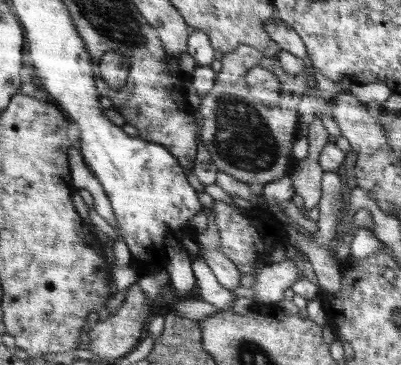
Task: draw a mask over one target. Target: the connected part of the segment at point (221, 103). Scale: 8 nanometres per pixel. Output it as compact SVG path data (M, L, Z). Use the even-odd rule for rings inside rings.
M241 44L232 52L225 53L221 63L223 68L216 73L213 88L200 97L201 103L198 109L194 110L199 113L199 117L203 121L200 140L209 152L213 164L217 166L218 172L229 173L229 176L250 185L264 186L268 182L288 175L295 162L292 146L297 136L299 123L297 118L298 104L308 91L308 74L301 71L296 75L290 75L283 71L277 57L265 57L255 48L245 44ZM254 67L265 68L265 70L273 72L281 81L280 102L275 106L267 106L251 94L246 74Z

